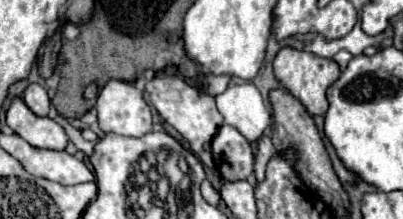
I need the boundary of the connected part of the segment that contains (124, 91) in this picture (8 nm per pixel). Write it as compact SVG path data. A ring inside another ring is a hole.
M110 80L96 98L96 110L102 132L120 136L144 136L150 132L150 106L134 82Z

